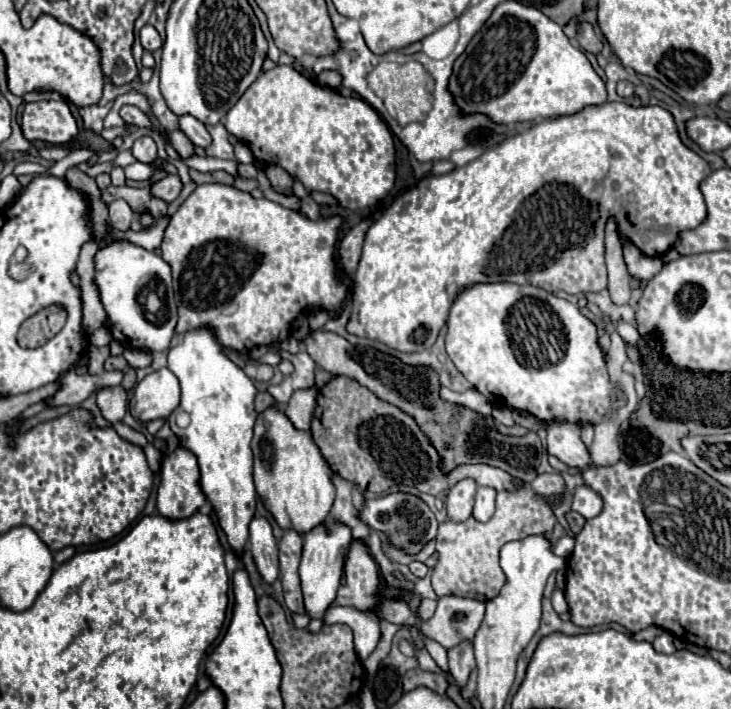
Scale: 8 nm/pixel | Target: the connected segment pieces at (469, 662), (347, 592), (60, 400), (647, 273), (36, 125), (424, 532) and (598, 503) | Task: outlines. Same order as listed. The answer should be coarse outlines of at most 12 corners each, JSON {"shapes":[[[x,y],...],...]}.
{"shapes":[[[461,641],[447,651],[449,671],[459,687],[475,669],[473,645]],[[363,541],[345,558],[345,582],[333,607],[373,611],[379,565]],[[123,371],[59,377],[49,405],[79,405],[91,393],[121,385]],[[621,241],[631,277],[647,283],[663,261],[645,257],[629,241]],[[63,99],[23,113],[27,141],[67,145],[79,133]],[[417,497],[367,499],[361,521],[409,553],[437,535],[433,511]],[[577,487],[573,509],[585,519],[603,509],[601,495],[589,487]]]}

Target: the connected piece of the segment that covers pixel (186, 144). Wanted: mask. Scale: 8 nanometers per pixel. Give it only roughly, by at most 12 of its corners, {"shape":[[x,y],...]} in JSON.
{"shape":[[171,131],[175,151],[185,159],[193,155],[193,143],[183,131]]}

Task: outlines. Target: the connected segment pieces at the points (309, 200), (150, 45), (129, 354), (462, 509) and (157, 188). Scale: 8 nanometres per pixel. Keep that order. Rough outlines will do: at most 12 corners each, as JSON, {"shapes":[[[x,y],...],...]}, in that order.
{"shapes":[[[311,196],[301,200],[301,212],[309,219],[320,216],[320,206]],[[153,25],[139,33],[145,51],[161,49],[161,35]],[[127,349],[129,367],[141,369],[151,365],[151,351]],[[461,479],[445,499],[447,517],[467,521],[477,483]],[[179,175],[153,185],[153,195],[171,203],[183,189]]]}

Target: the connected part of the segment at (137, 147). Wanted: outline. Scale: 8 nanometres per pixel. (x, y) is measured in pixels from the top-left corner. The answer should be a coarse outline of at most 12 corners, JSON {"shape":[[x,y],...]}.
{"shape":[[139,137],[133,145],[137,161],[157,159],[157,147],[151,137]]}

